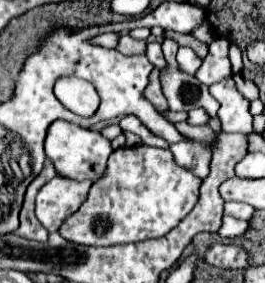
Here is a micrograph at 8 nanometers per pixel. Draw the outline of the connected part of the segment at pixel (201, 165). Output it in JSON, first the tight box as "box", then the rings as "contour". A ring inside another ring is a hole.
{"box":[170,141,210,179],"contour":[[[186,141],[186,143],[170,145],[170,151],[174,155],[174,161],[180,167],[192,169],[192,173],[196,173],[196,177],[200,177],[200,179],[208,177],[210,151],[204,145],[196,143],[196,141]]]}

